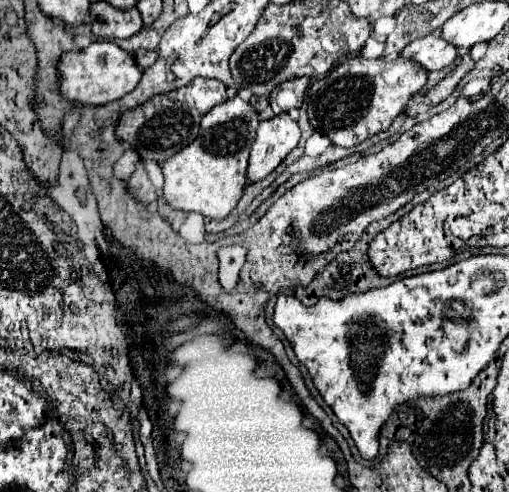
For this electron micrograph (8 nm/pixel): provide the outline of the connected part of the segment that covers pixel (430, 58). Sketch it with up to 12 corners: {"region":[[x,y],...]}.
{"region":[[438,32],[410,42],[402,56],[428,72],[454,64],[458,48]]}

